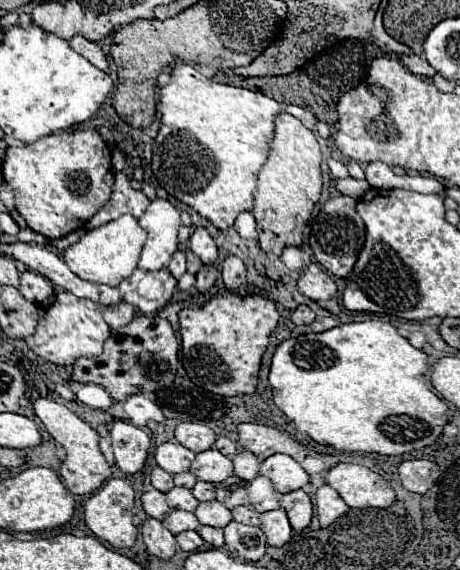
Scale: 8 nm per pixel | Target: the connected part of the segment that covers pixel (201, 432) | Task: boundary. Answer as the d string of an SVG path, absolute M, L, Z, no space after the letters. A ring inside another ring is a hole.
M181 422L177 428L175 428L175 440L179 444L183 444L185 448L193 450L193 452L203 452L203 450L209 450L217 436L211 428L203 426L203 424L195 424L195 422Z

